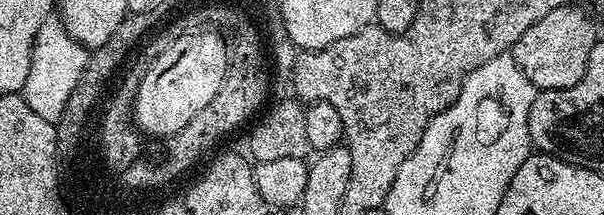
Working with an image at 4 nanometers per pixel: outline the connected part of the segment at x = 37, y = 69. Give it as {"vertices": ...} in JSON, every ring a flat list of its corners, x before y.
{"vertices":[[60,19,46,20,33,45,31,70,23,89,27,106,35,110,39,118,55,122,63,114,63,106,67,106,67,98,71,98,71,90,75,90,75,82,79,82,88,61,89,52,69,36]]}

